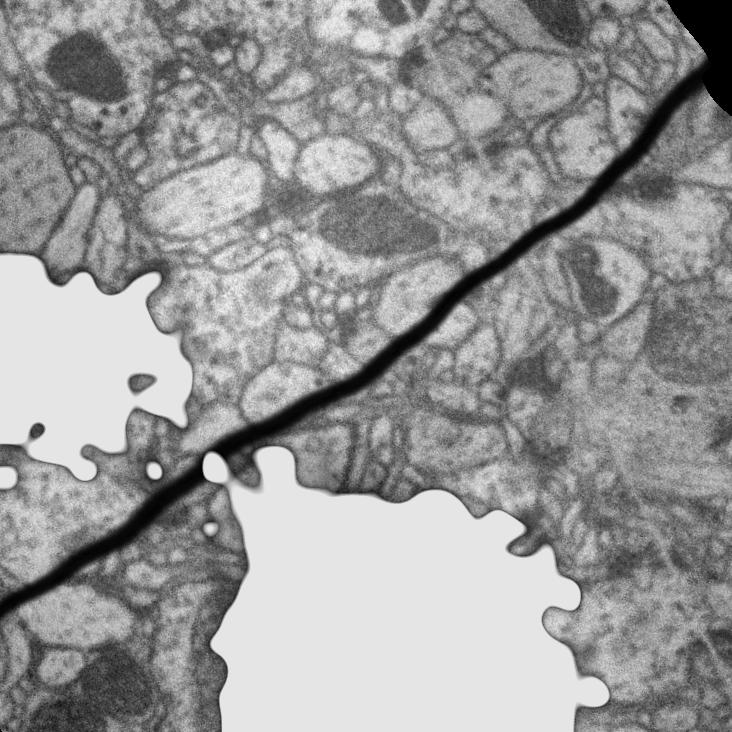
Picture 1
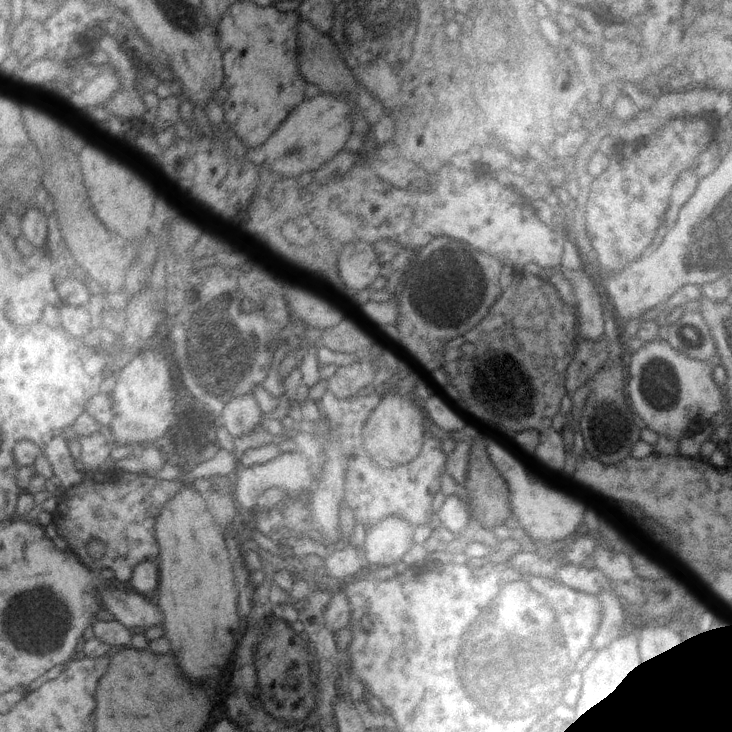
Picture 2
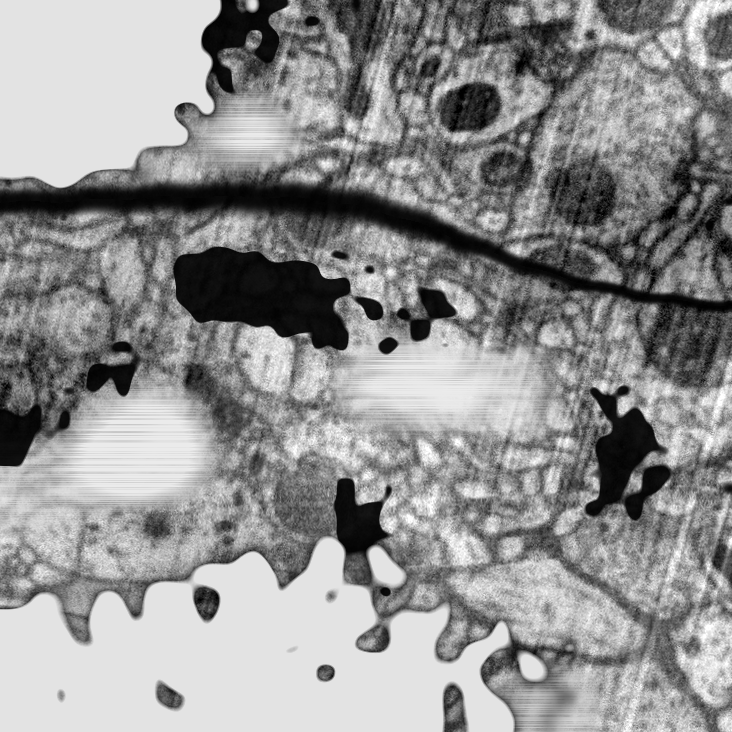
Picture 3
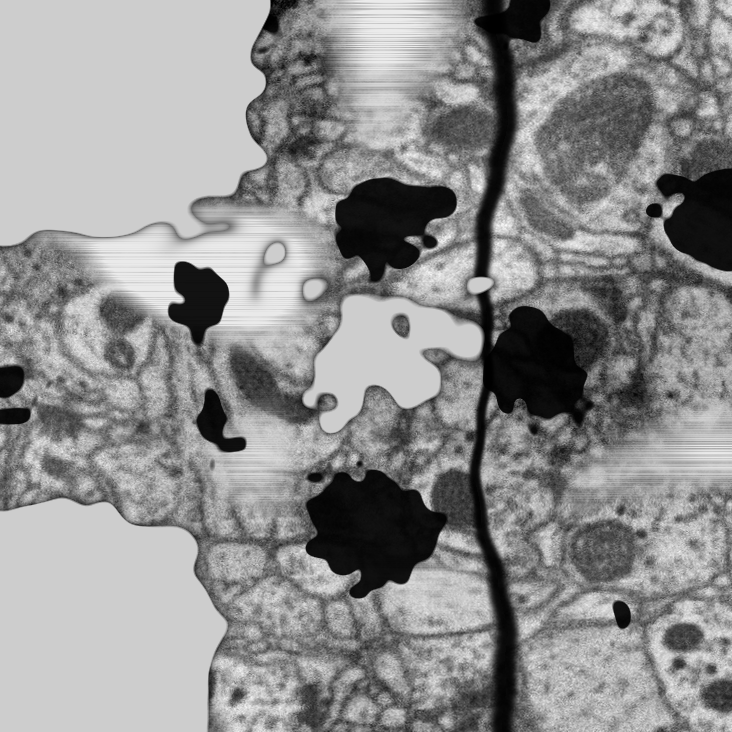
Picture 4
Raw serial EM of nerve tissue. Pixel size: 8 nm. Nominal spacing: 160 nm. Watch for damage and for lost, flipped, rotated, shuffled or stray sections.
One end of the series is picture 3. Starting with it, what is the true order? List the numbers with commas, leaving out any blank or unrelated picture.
3, 2, 1, 4

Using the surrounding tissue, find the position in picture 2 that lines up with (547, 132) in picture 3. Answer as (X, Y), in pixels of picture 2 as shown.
(651, 476)

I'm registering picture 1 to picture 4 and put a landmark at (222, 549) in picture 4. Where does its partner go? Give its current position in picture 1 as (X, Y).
(435, 145)

